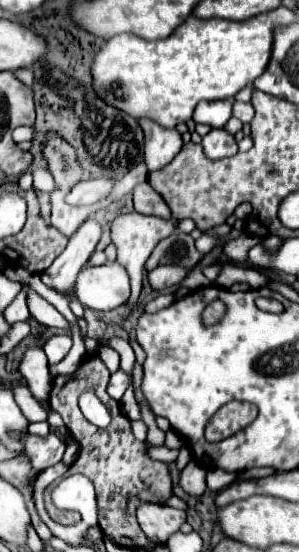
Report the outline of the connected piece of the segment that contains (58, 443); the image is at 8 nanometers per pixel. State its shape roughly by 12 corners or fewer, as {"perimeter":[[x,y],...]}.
{"perimeter":[[23,435],[25,453],[37,471],[63,459],[65,441]]}

